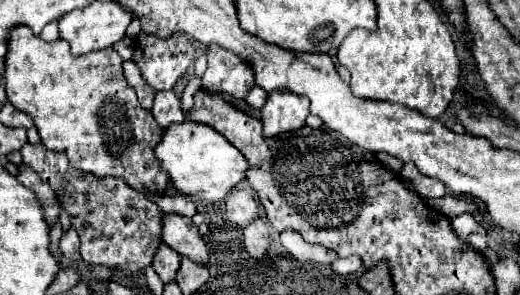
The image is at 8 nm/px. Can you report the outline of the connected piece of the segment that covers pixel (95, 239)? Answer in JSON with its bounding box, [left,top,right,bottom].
[21,143,163,275]

